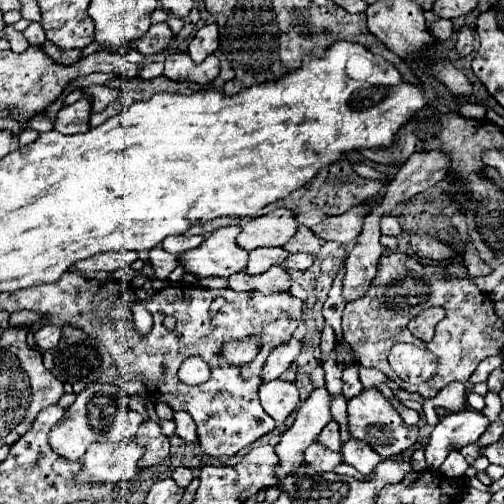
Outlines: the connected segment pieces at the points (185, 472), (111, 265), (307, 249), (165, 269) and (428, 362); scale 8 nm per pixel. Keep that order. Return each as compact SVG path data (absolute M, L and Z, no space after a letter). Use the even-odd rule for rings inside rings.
M176 467L176 469L172 471L172 479L174 479L180 487L188 487L190 481L192 481L192 477L194 477L194 473L192 473L192 469L188 469L188 467Z
M112 251L112 253L96 253L84 261L76 261L76 269L80 273L86 271L116 271L120 267L128 267L138 259L134 251Z
M298 227L296 235L284 245L284 249L290 251L290 253L312 253L312 255L318 255L322 245L324 245L324 239L316 239L316 235L312 235L310 227Z
M160 245L154 247L150 251L150 263L154 267L154 275L160 281L168 281L168 275L178 267L178 257L170 255L168 251L164 251Z
M396 343L388 355L388 363L394 373L408 383L424 383L434 375L434 357L426 347L414 347L408 343Z

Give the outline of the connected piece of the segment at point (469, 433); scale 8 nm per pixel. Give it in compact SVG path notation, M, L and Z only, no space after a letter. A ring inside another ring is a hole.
M470 409L446 415L430 433L430 443L426 447L428 467L438 469L450 451L476 443L488 425L490 423L482 413Z

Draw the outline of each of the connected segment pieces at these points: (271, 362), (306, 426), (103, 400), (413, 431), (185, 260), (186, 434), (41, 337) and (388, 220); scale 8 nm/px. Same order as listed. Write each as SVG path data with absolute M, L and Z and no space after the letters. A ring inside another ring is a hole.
M294 337L288 343L282 343L280 347L276 347L270 353L270 357L266 359L266 365L262 369L262 379L264 381L278 379L288 367L292 367L292 363L300 355L300 351L302 351L302 341L294 339Z
M320 387L314 389L300 405L294 425L286 433L282 433L282 439L276 445L276 455L280 459L280 467L276 469L278 477L290 475L296 471L296 467L300 467L300 463L304 461L306 447L314 443L322 427L332 421L330 401L332 397L328 389Z
M90 383L76 395L76 401L66 409L64 419L60 419L56 427L52 427L50 431L52 449L70 461L78 461L92 441L120 441L120 437L114 431L114 415L118 407L126 401L128 395L122 395L120 387L110 383Z
M362 389L360 395L348 401L348 433L352 439L368 443L380 457L392 457L406 451L418 441L418 427L408 427L392 403L378 389Z
M224 227L214 231L200 247L182 253L180 263L198 279L210 275L230 277L232 273L246 269L248 251L236 247L238 233L240 227Z
M176 411L174 413L174 423L176 423L176 433L184 441L188 441L188 443L196 441L196 423L186 411Z
M46 325L46 327L40 327L36 333L34 333L34 339L36 339L36 345L40 349L52 349L56 347L56 343L60 341L62 337L62 329L56 327L56 325Z
M386 215L386 217L382 217L380 227L382 227L382 233L384 233L384 235L394 235L394 237L398 237L398 235L402 233L402 223L400 223L400 217L396 217L396 215Z

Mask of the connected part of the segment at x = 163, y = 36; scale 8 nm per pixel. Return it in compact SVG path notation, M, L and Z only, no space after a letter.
M156 23L148 29L144 37L140 37L134 43L134 49L144 57L150 57L150 55L164 53L168 47L172 47L172 43L174 43L174 33L170 31L170 27L166 23Z

